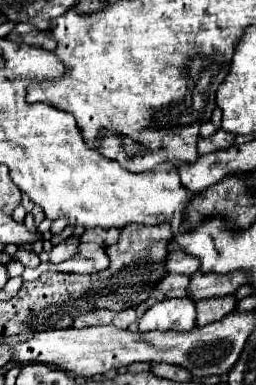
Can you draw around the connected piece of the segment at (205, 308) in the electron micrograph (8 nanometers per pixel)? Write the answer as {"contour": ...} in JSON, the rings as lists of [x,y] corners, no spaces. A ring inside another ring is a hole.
{"contour":[[[225,295],[225,297],[211,297],[211,299],[201,299],[197,301],[197,325],[207,325],[211,321],[219,321],[227,313],[235,311],[237,299],[235,295]]]}

